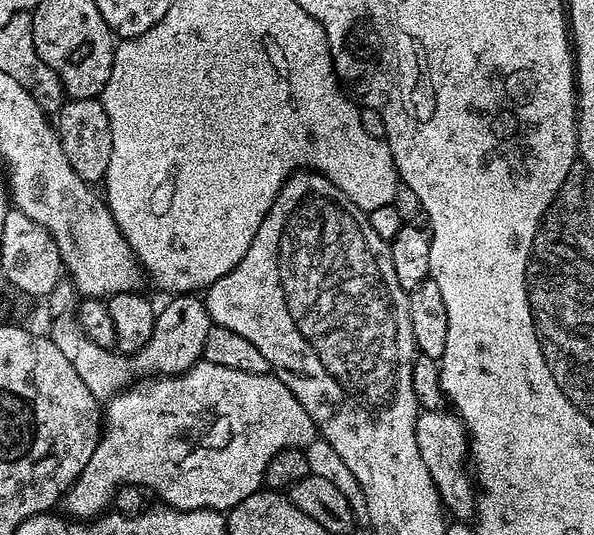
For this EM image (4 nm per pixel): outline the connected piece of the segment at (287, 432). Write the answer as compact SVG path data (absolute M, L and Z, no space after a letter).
M201 359L183 373L145 380L141 385L124 388L106 402L97 451L93 451L93 459L85 463L85 471L81 471L61 502L68 518L94 519L108 512L107 504L114 499L118 485L140 485L156 493L163 500L160 502L172 509L230 511L241 499L260 492L263 472L273 455L286 449L306 450L317 440L309 411L274 375L249 375Z

